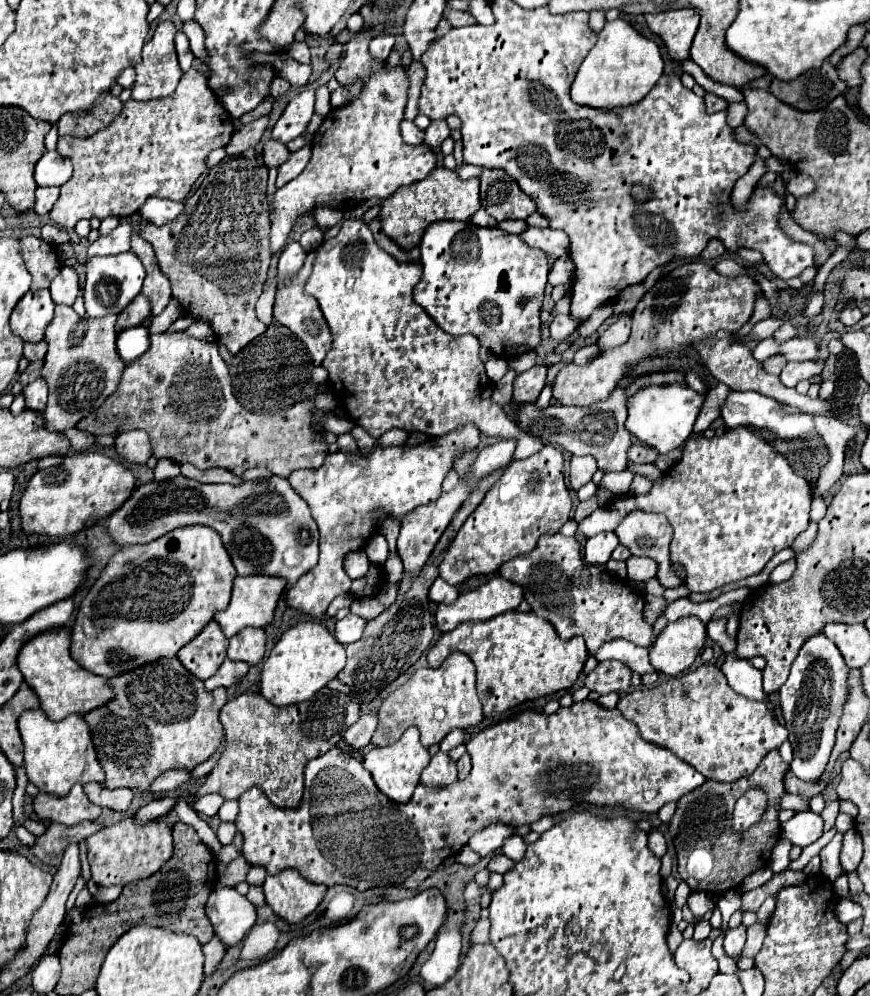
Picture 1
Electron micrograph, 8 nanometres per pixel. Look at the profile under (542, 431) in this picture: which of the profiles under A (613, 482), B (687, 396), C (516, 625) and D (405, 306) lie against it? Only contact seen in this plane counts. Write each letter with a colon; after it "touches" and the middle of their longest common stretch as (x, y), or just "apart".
A: touches (615, 471)
B: touches (626, 418)
C: apart
D: touches (529, 432)

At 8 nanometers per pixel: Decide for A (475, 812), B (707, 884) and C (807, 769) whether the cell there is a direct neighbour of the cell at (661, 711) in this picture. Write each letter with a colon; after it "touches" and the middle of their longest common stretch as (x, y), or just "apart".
A: touches (658, 744)
B: touches (744, 776)
C: touches (787, 731)

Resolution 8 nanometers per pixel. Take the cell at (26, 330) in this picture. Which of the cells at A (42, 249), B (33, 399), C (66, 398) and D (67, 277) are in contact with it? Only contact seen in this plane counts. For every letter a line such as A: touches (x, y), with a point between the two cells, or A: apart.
A: touches (38, 289)
B: apart
C: touches (49, 323)
D: touches (51, 297)

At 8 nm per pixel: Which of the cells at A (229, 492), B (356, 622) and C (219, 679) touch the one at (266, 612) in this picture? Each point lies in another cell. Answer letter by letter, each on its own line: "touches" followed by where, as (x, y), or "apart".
A: touches (267, 575)
B: apart
C: apart

